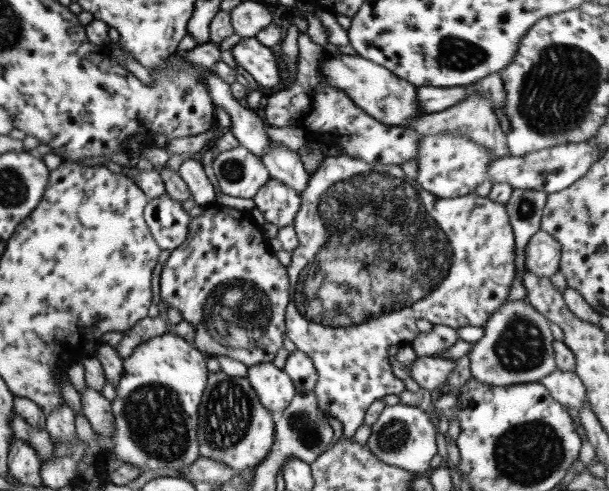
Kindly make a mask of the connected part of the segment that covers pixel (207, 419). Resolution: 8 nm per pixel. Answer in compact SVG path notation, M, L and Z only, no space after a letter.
M224 371L210 372L207 385L199 404L198 413L198 450L199 456L223 462L236 472L257 467L271 451L275 440L275 423L272 414L259 399L246 377L228 376Z

